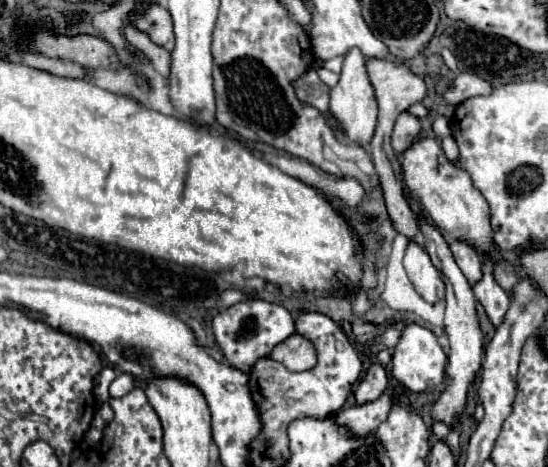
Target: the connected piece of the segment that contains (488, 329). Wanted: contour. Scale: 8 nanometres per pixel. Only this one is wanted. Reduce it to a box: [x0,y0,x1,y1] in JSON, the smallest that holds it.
[476,300,495,346]

